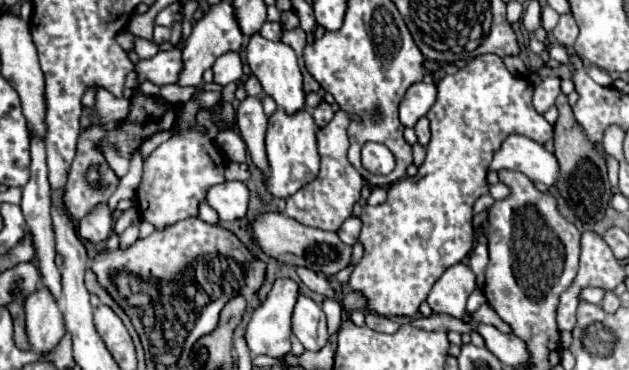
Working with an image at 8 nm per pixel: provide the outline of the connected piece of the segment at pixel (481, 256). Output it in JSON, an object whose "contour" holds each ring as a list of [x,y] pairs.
{"contour":[[[476,244],[474,250],[468,256],[468,264],[470,264],[472,272],[476,274],[478,290],[482,290],[482,286],[484,286],[484,270],[486,270],[486,264],[488,264],[488,248],[484,244]]]}

